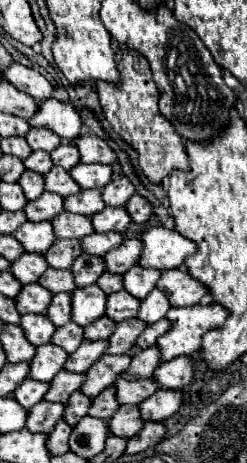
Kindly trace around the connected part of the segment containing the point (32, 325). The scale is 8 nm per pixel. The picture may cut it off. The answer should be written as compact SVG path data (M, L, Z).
M24 314L20 320L20 328L26 340L34 346L48 344L52 338L52 330L56 330L44 314Z

